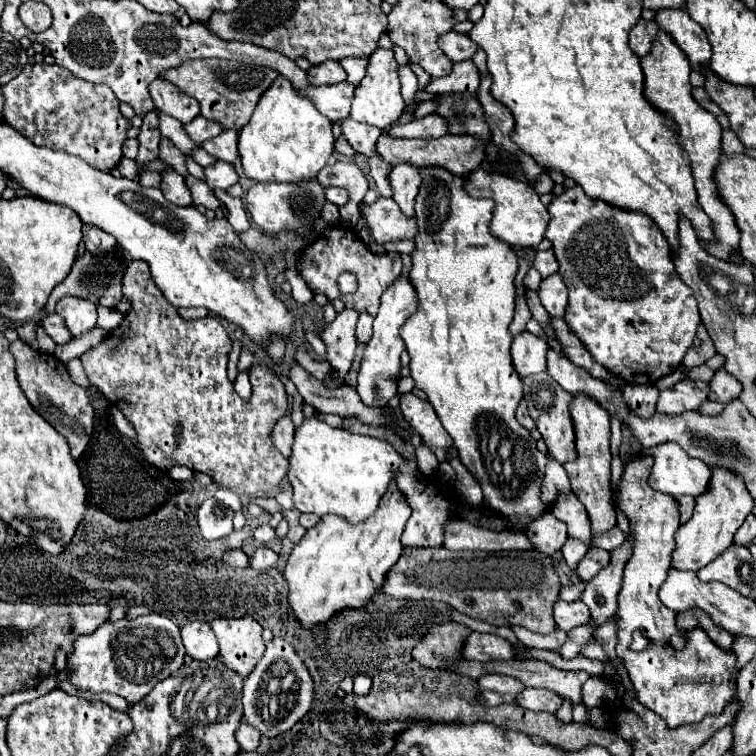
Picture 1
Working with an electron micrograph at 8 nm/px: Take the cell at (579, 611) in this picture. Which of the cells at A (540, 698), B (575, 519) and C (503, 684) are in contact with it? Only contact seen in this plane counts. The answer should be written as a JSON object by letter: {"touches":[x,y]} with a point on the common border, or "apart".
{"A":"apart","B":"apart","C":"apart"}

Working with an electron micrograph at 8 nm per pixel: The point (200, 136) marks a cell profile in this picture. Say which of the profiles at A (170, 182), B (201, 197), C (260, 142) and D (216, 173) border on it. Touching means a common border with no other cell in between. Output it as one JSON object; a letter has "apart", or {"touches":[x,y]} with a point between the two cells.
{"A":"apart","B":"apart","C":"apart","D":"apart"}

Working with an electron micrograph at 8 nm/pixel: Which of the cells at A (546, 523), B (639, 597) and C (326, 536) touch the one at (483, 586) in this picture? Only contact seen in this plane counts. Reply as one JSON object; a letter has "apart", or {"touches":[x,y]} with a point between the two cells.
{"A":{"touches":[542,551]},"B":"apart","C":{"touches":[390,568]}}

